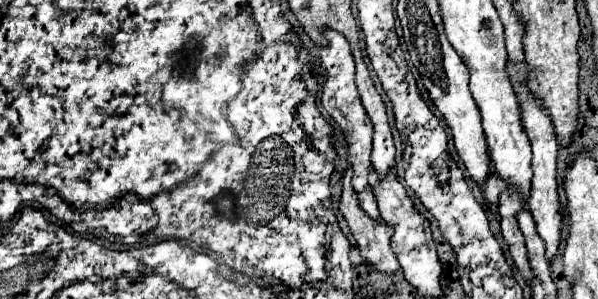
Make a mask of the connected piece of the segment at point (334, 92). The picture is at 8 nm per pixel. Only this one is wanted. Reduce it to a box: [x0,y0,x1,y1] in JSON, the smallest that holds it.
[318,30,380,222]

